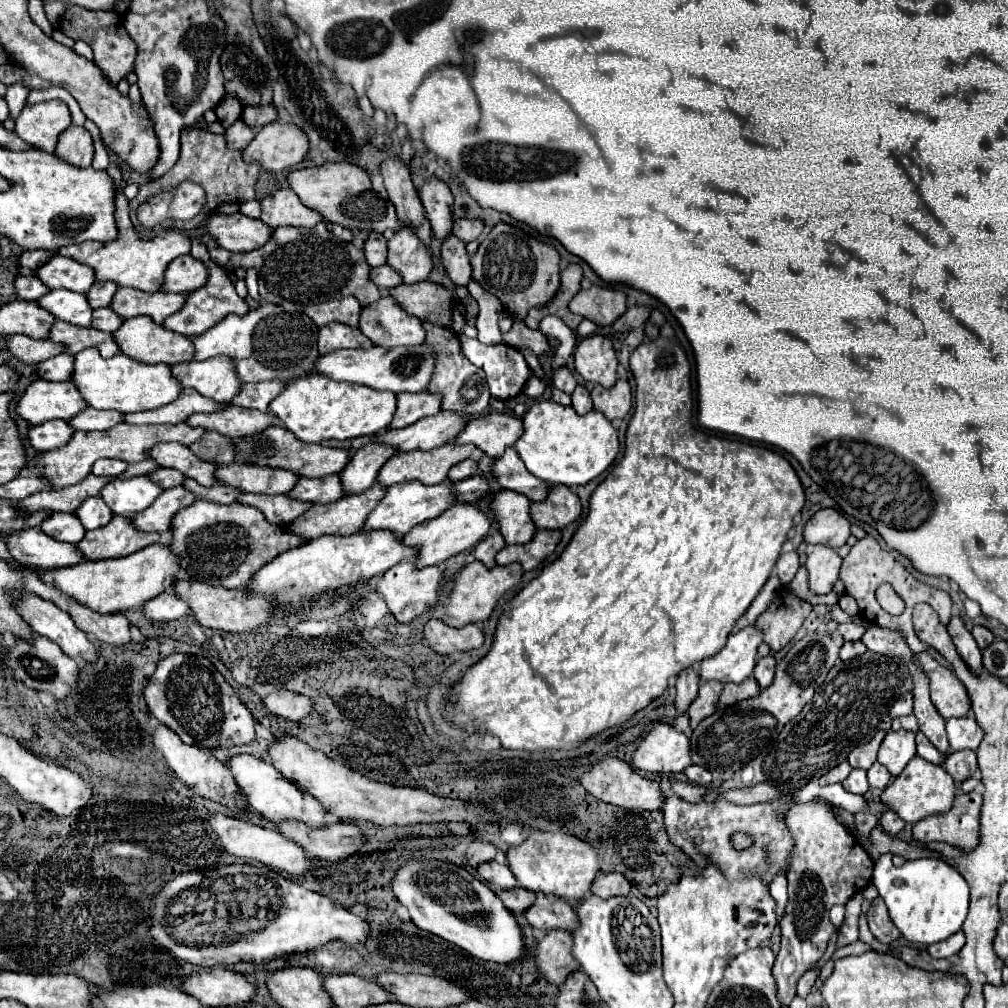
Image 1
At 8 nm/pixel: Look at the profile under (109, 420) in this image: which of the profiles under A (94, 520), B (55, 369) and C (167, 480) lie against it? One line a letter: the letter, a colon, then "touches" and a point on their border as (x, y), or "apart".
A: apart
B: apart
C: apart

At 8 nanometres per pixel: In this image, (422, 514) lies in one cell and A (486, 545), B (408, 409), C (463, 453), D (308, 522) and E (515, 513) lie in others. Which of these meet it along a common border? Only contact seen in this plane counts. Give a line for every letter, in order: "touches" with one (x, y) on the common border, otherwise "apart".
A: apart
B: apart
C: touches (417, 480)
D: touches (374, 508)
E: apart

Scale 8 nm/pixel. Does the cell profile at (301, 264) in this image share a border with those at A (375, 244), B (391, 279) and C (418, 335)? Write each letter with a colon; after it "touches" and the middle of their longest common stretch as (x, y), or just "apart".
A: touches (365, 259)
B: touches (373, 281)
C: touches (374, 300)

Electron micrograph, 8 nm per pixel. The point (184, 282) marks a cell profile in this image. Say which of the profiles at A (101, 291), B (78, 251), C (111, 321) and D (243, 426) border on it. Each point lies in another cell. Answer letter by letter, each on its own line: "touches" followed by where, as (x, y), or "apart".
A: apart
B: touches (169, 265)
C: apart
D: apart

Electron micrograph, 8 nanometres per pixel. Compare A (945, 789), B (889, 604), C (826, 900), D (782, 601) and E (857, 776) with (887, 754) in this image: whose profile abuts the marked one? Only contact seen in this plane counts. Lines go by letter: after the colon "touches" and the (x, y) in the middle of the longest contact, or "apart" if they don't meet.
A: touches (905, 767)
B: apart
C: apart
D: apart
E: apart

